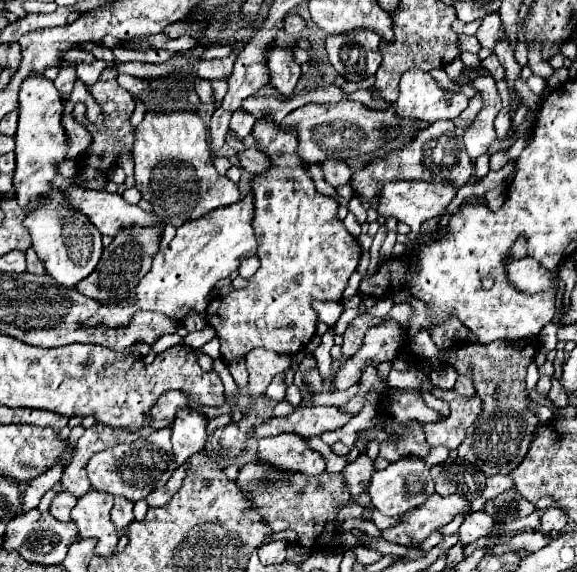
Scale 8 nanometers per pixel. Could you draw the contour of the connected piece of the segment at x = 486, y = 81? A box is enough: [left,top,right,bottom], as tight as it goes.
[464,65,502,161]

